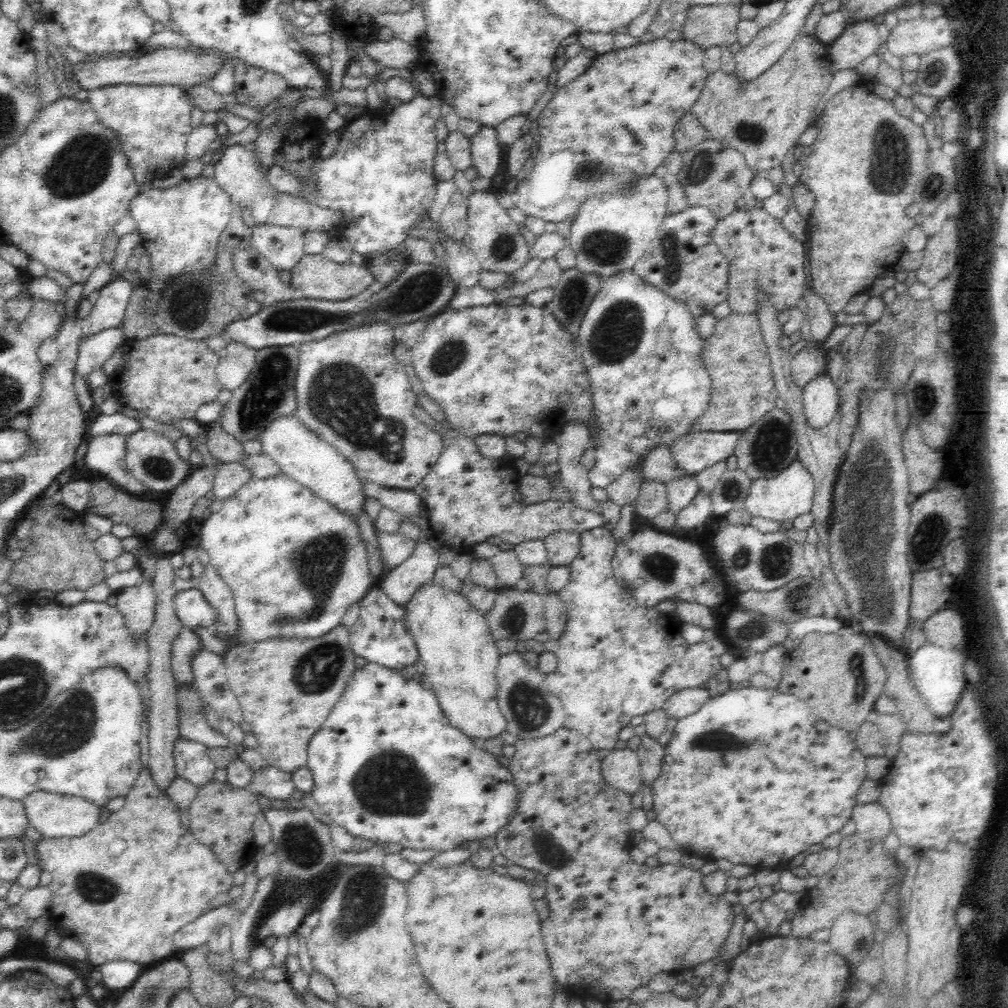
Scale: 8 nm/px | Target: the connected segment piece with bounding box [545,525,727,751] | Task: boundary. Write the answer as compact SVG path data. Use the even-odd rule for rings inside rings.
M605 525L581 532L580 538L582 550L580 550L578 558L572 560L569 564L571 571L568 584L566 584L562 590L557 592L558 595L560 595L560 599L562 599L566 605L568 620L562 636L558 639L559 648L555 652L555 655L558 657L558 666L554 672L546 675L545 685L548 692L557 696L563 704L566 713L564 727L574 729L582 736L585 736L597 751L602 749L613 751L616 749L616 743L619 740L617 734L622 728L629 724L634 716L639 714L643 715L656 709L662 709L663 704L670 698L670 696L676 694L676 692L680 692L685 688L702 687L706 680L714 677L715 674L718 674L718 671L721 669L720 656L727 651L727 643L724 644L724 642L722 642L722 640L724 640L723 637L718 636L718 632L716 632L707 638L707 640L699 642L698 646L690 646L686 641L682 640L681 636L677 635L678 622L676 621L675 616L661 613L654 607L646 608L645 606L640 606L636 602L636 599L623 586L620 586L618 581L614 578L611 560L616 556L619 540L614 538L610 526Z

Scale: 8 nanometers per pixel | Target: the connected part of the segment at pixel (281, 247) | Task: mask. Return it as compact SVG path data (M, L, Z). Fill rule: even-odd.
M268 222L251 229L251 246L274 268L292 270L304 256L305 231L292 226L276 226Z

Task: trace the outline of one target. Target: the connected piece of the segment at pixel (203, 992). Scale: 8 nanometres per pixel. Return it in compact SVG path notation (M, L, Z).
M207 943L184 949L181 961L190 975L189 989L203 1007L210 1004L220 1007L232 1004L237 998L234 989L222 984L220 977L215 976L206 961L208 952Z

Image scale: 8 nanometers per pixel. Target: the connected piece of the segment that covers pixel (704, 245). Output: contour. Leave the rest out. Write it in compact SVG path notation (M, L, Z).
M688 206L686 210L668 213L646 254L632 268L634 274L647 284L686 304L694 318L712 313L718 304L728 298L730 263L711 237L719 220L706 206Z

